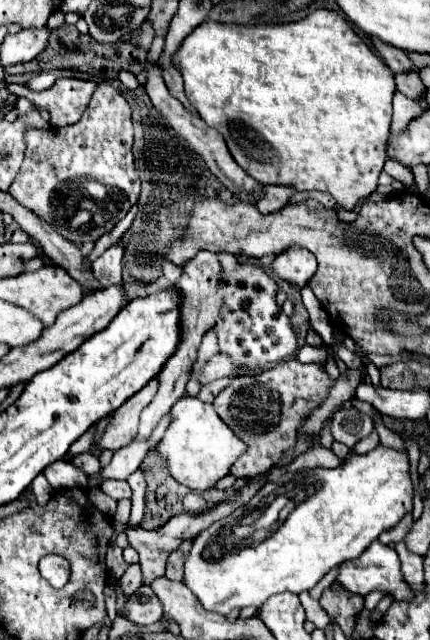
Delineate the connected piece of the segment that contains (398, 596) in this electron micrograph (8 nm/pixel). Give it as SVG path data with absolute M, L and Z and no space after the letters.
M372 541L372 545L360 557L356 557L348 563L342 563L338 567L338 577L334 583L338 583L342 589L346 589L350 593L358 593L362 597L368 595L370 591L382 591L382 593L390 593L396 601L410 601L412 599L412 589L402 579L398 553L392 547L382 545L380 541Z

